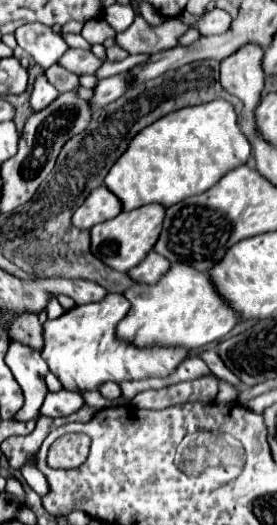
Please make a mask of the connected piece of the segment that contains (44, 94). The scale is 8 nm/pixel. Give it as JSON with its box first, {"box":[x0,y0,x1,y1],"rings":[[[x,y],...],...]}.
{"box":[31,76,59,112],"rings":[[[39,76],[39,78],[35,80],[35,86],[33,86],[31,106],[33,106],[35,112],[45,110],[45,108],[47,108],[47,106],[57,98],[57,96],[59,96],[59,92],[55,90],[55,86],[51,86],[51,84],[47,82],[45,76]]]}

